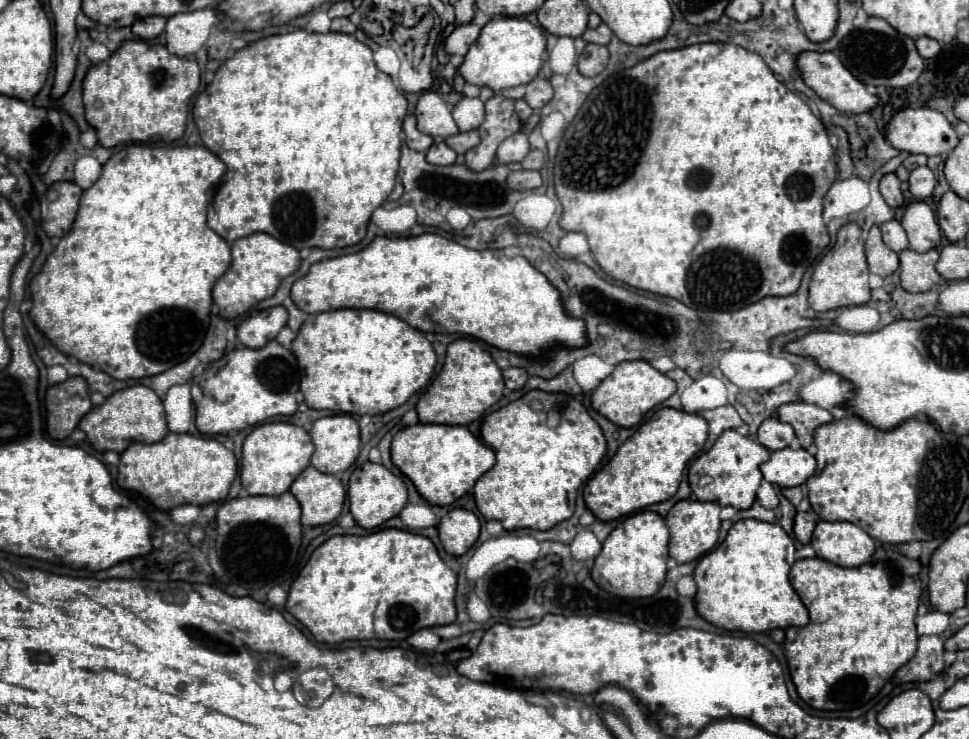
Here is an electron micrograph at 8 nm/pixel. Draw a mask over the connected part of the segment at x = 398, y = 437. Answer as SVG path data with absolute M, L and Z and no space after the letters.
M415 424L395 434L391 460L413 482L423 500L431 506L449 506L473 490L473 484L495 464L495 452L479 442L467 426Z

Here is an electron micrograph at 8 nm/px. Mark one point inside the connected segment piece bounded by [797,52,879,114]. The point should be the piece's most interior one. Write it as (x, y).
(822, 71)

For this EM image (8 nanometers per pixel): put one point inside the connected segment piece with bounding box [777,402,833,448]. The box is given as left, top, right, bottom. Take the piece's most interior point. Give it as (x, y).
(805, 418)

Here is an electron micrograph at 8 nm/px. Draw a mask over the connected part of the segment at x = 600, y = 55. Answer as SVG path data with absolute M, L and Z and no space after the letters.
M587 44L579 56L579 72L583 76L597 76L609 62L609 50L601 44Z

